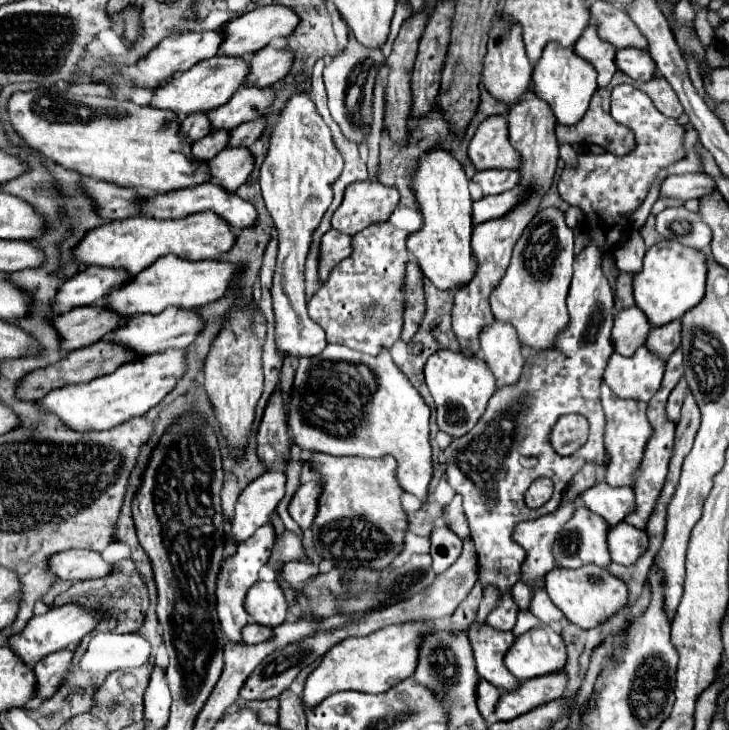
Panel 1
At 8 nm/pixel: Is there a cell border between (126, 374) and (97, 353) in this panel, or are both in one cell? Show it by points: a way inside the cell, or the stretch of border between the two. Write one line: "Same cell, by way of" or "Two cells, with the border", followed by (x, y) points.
Two cells, with the border (56, 389), (71, 383), (88, 383), (97, 377), (113, 373), (121, 365), (136, 358)

